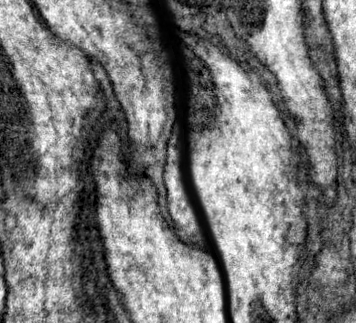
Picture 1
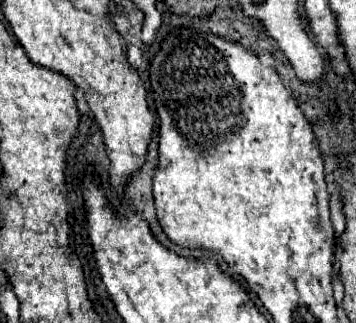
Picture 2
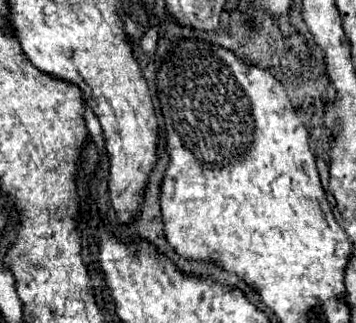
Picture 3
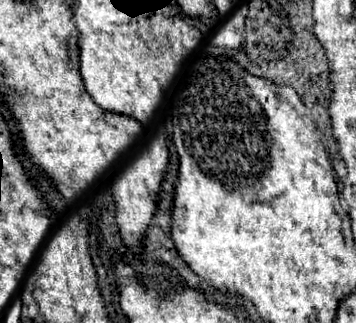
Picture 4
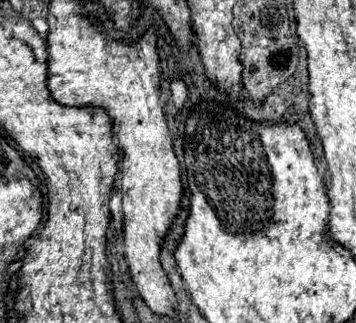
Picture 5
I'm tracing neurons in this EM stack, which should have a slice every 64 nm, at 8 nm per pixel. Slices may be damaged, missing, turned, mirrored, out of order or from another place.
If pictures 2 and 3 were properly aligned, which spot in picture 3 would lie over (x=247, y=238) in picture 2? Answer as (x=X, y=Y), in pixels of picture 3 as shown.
(x=249, y=237)

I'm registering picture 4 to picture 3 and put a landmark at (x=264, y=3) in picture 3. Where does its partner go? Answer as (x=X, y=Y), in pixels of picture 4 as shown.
(x=281, y=12)

